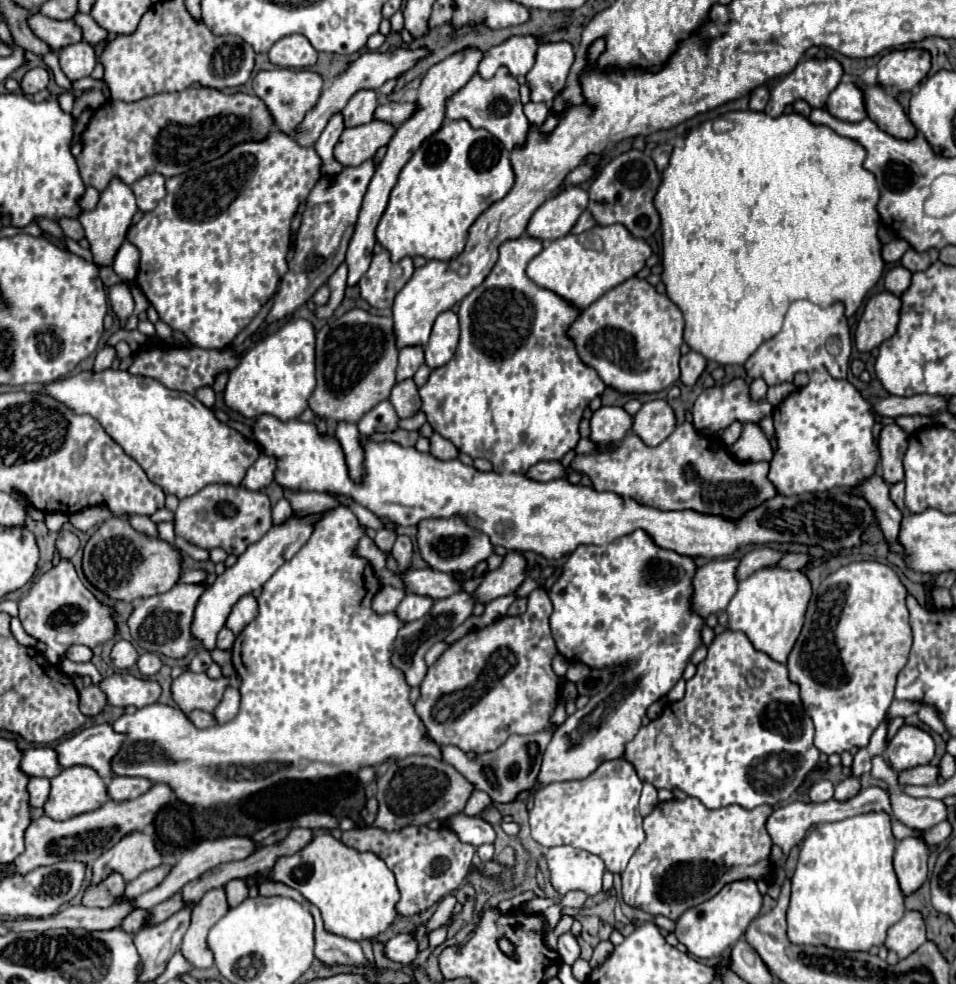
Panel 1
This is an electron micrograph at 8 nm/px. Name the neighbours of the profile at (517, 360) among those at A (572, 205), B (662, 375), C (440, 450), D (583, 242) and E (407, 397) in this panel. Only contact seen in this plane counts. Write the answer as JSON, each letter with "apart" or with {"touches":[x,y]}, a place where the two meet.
{"A":{"touches":[536,237]},"B":{"touches":[578,353]},"C":{"touches":[447,439]},"D":{"touches":[544,287]},"E":{"touches":[420,398]}}

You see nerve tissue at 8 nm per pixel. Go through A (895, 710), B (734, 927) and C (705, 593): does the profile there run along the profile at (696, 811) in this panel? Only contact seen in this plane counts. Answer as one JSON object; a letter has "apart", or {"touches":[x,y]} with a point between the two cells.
{"A":"apart","B":{"touches":[715,895]},"C":"apart"}

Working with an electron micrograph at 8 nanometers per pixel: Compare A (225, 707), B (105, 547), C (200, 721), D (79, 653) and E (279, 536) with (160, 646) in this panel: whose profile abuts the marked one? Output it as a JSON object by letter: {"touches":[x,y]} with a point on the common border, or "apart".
{"A":"apart","B":{"touches":[157,594]},"C":"apart","D":"apart","E":{"touches":[192,617]}}

